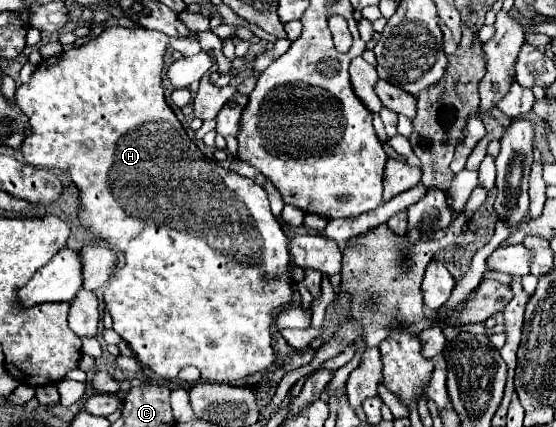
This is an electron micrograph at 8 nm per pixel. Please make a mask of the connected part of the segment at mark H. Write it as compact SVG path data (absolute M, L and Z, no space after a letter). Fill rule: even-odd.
M110 27L104 29L94 41L82 47L74 47L62 55L44 59L36 71L32 73L32 79L16 89L16 103L28 117L32 125L32 135L24 139L22 153L26 163L34 167L44 169L64 169L70 173L74 185L78 187L78 219L80 225L90 231L94 237L108 241L110 245L124 251L126 265L114 273L110 279L110 285L104 291L104 303L106 311L112 315L114 331L128 343L132 353L150 367L156 375L164 379L174 379L182 367L194 365L202 371L202 381L212 383L232 383L246 375L264 373L274 365L274 351L270 345L272 325L274 317L280 309L290 305L292 301L292 287L290 279L286 275L288 271L288 251L286 251L286 235L282 233L280 223L270 211L268 195L266 191L256 185L252 179L246 179L234 171L226 171L216 161L208 159L198 145L186 135L184 127L168 107L164 99L162 89L162 67L164 67L164 55L166 47L162 45L160 31L148 31L148 29L124 29L124 27ZM262 273L276 275L276 279L262 279Z

